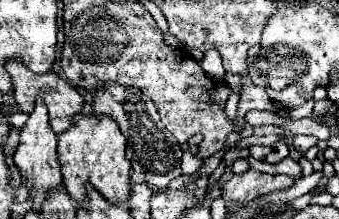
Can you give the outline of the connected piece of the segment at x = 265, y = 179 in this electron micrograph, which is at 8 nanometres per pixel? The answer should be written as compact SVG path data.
M250 169L242 175L234 175L226 183L224 199L226 201L250 201L270 191L288 189L290 183L294 183L294 179L288 175L266 175L266 173Z

